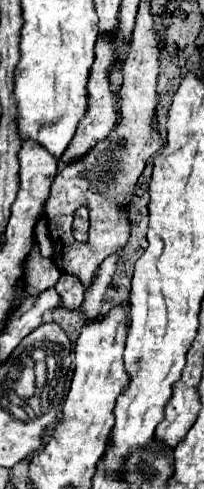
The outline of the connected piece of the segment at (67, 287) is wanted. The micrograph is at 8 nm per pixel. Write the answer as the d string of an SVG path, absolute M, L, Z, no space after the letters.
M62 274L58 284L54 286L66 308L80 308L82 300L84 300L84 286L78 280L80 280L78 276Z

